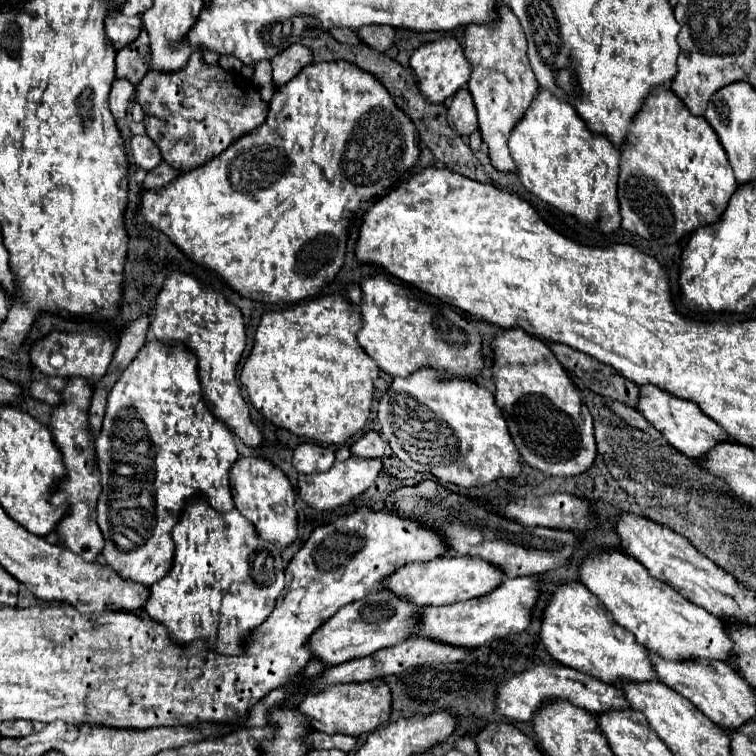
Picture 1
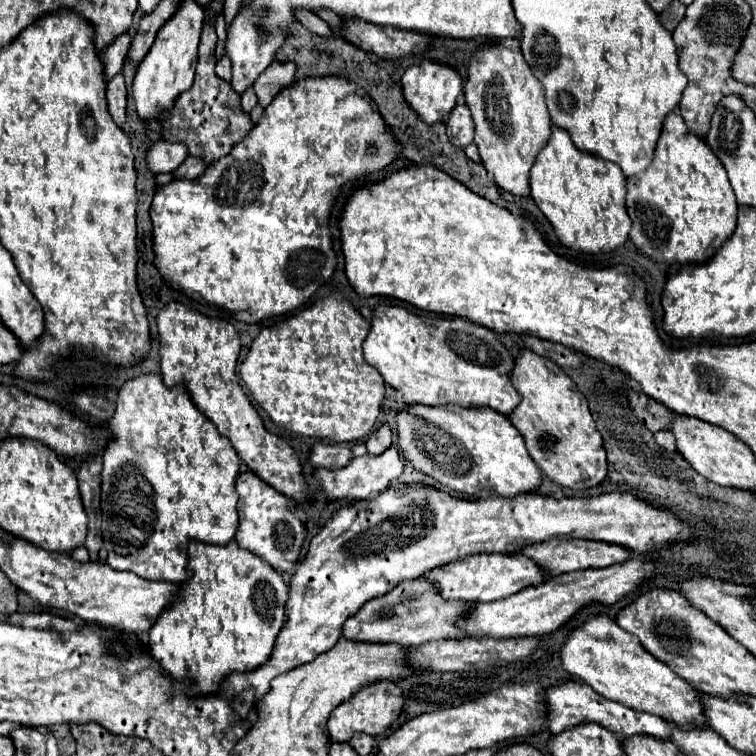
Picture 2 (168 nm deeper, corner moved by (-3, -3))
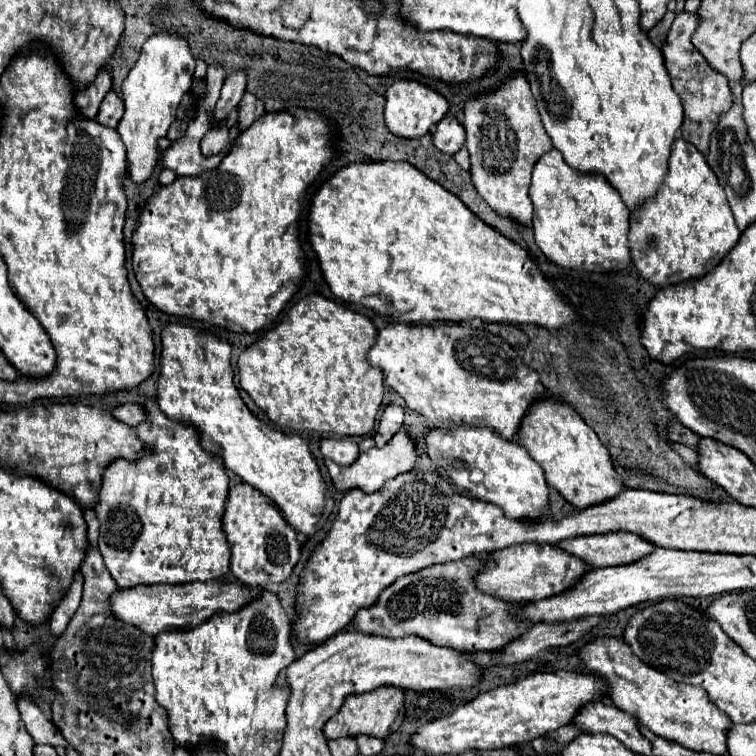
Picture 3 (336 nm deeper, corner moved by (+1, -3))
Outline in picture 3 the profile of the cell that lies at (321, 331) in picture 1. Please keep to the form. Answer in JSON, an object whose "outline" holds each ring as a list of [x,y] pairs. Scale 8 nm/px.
{"outline":[[[308,295],[288,311],[288,321],[266,331],[238,357],[240,387],[278,427],[292,431],[318,431],[338,437],[362,437],[372,433],[376,413],[384,397],[384,377],[378,367],[366,361],[366,353],[376,339],[374,323],[324,295]]]}

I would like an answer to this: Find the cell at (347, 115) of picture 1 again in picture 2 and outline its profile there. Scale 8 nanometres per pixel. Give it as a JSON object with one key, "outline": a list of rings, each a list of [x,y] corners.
{"outline":[[[316,77],[286,87],[232,153],[212,163],[198,179],[174,179],[156,191],[150,207],[156,269],[174,291],[224,307],[244,323],[306,305],[336,267],[328,221],[340,187],[382,171],[400,155],[398,141],[388,131],[366,91],[346,79]]]}

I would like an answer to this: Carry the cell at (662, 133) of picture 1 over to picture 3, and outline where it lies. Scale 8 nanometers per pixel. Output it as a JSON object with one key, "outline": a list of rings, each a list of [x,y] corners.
{"outline":[[[678,137],[672,143],[672,153],[668,159],[668,173],[664,177],[664,183],[660,185],[658,193],[652,195],[648,201],[642,201],[632,211],[630,217],[628,243],[638,273],[658,287],[682,283],[688,279],[698,279],[708,271],[712,271],[722,261],[722,257],[736,245],[738,239],[740,239],[740,229],[734,223],[732,211],[728,209],[728,199],[724,197],[724,189],[720,189],[716,175],[708,167],[704,155],[692,143],[684,141],[684,137]]]}

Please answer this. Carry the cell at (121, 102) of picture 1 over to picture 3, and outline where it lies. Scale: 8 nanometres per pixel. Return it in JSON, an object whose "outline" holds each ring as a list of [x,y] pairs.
{"outline":[[[110,91],[104,97],[104,101],[100,103],[100,111],[96,115],[96,121],[102,123],[102,125],[106,125],[106,127],[112,127],[114,129],[120,123],[122,115],[124,115],[124,103],[116,95],[116,91]]]}

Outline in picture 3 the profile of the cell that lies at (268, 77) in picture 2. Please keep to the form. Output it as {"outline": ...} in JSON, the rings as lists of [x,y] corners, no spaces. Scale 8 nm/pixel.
{"outline":[[[250,91],[244,93],[244,97],[242,97],[242,101],[240,101],[238,107],[240,107],[238,121],[240,121],[240,129],[242,131],[248,129],[264,113],[264,103],[254,93],[250,93]]]}

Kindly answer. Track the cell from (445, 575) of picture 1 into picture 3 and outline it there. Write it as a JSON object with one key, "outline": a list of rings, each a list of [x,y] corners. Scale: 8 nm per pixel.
{"outline":[[[524,543],[516,547],[508,547],[502,551],[494,551],[484,557],[484,565],[474,577],[476,589],[482,593],[494,595],[506,603],[520,603],[520,601],[540,601],[540,597],[552,597],[562,593],[566,587],[578,581],[578,575],[584,575],[590,567],[584,565],[580,559],[568,557],[562,549],[554,549],[554,545],[536,545]]]}

